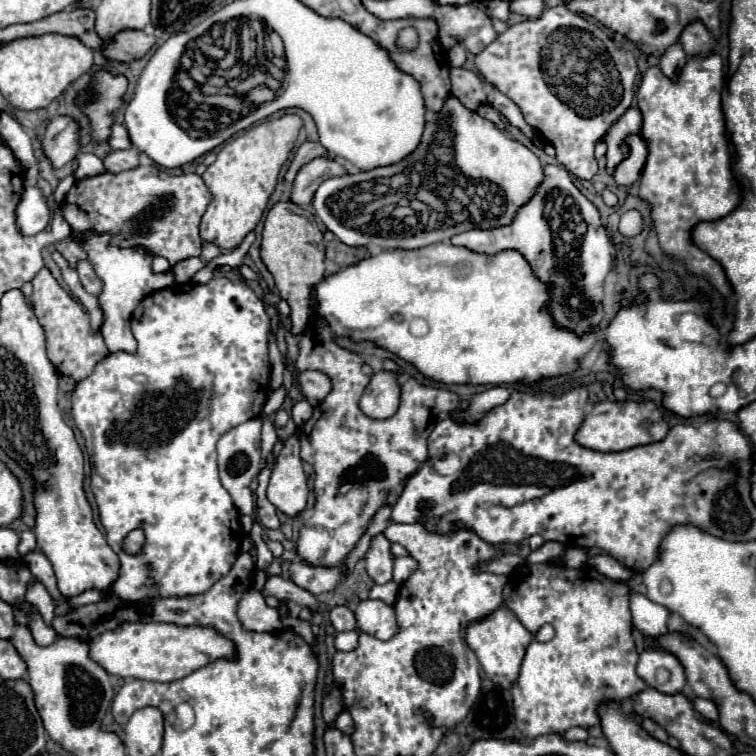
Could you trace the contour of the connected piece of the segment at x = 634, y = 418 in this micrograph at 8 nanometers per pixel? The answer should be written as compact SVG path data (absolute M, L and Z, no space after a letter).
M602 400L602 402L596 402L594 408L584 416L574 438L580 446L590 448L590 450L620 452L620 450L628 450L634 446L660 442L666 436L668 428L670 426L666 424L662 410L654 402L648 402L648 400L642 400L642 402Z

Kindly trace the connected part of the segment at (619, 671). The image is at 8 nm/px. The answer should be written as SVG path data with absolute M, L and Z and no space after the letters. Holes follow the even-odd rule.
M539 563L534 566L522 566L514 574L510 574L508 584L504 588L504 602L506 606L518 616L524 628L534 636L540 626L552 624L556 634L550 642L532 640L526 656L522 660L520 674L512 684L512 698L514 698L514 716L516 726L528 738L536 738L542 734L564 734L568 728L580 726L590 728L598 726L596 704L602 700L616 700L622 702L648 684L636 674L636 642L632 636L632 616L630 616L630 588L626 582L612 582L604 578L592 566L569 568L562 564ZM536 568L536 586L520 588L520 582Z

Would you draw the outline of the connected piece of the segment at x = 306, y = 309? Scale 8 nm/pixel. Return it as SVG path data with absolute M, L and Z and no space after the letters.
M278 202L266 216L262 232L262 250L260 258L268 272L274 276L280 298L290 304L290 332L302 334L310 320L310 290L326 274L324 266L324 244L322 232L312 212L298 208L292 202Z

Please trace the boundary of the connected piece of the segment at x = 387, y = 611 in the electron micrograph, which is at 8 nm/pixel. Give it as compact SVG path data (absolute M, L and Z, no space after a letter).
M362 600L354 614L358 620L358 628L378 640L388 640L400 632L394 608L380 600Z

